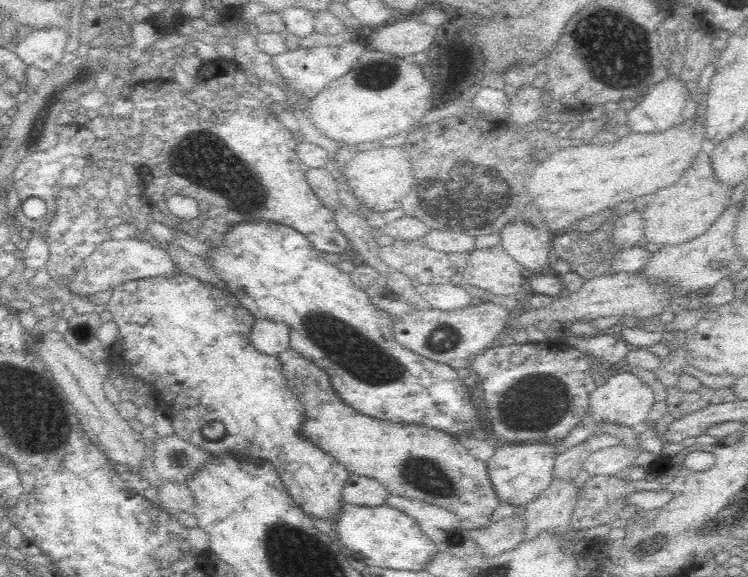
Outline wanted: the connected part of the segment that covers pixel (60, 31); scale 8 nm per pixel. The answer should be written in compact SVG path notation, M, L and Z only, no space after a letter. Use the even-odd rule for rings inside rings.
M40 28L31 30L32 34L23 30L21 36L26 36L16 48L12 48L16 56L36 75L42 74L48 67L62 62L66 56L68 42L67 28Z

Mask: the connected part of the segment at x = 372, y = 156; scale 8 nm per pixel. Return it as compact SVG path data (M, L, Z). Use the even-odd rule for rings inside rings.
M403 146L360 152L352 158L350 164L346 164L343 176L346 176L345 190L349 196L357 198L359 203L364 203L373 217L400 208L401 200L411 191L414 184L412 165Z

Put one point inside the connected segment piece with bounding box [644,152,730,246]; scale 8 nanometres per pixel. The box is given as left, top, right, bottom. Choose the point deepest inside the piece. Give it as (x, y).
(677, 214)

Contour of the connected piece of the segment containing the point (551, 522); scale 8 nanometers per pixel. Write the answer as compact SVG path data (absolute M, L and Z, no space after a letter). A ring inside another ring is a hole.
M551 478L551 483L529 502L521 513L524 517L524 536L532 540L544 530L568 532L570 520L576 506L580 484L576 488L574 480ZM526 510L526 512L524 512Z

